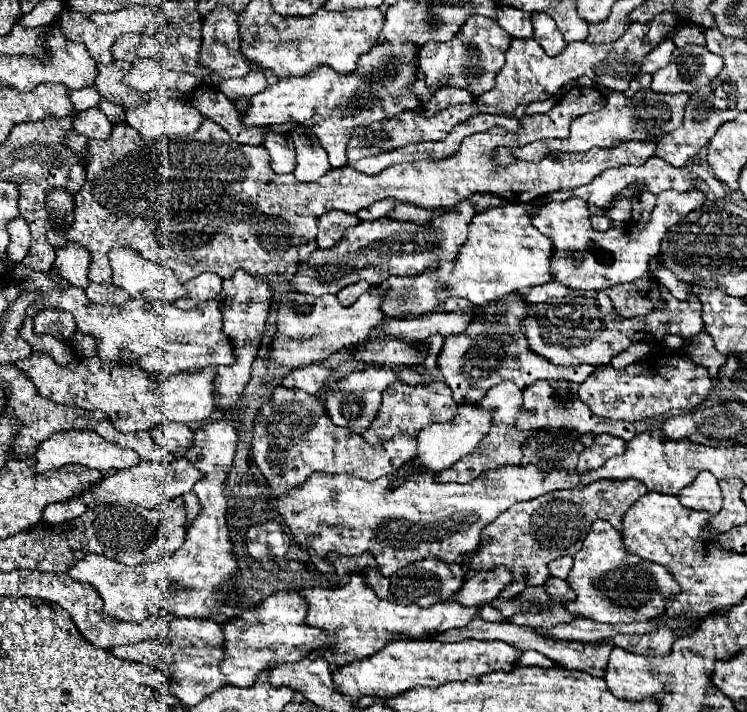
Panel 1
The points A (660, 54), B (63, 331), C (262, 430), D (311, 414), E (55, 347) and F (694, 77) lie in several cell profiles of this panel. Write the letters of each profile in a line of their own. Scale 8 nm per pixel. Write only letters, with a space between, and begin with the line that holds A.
A
B
C D
E
F

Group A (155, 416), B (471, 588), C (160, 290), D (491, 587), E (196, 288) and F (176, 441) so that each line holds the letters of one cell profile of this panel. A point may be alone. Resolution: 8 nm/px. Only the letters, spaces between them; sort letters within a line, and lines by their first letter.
A
B D
C
E
F

